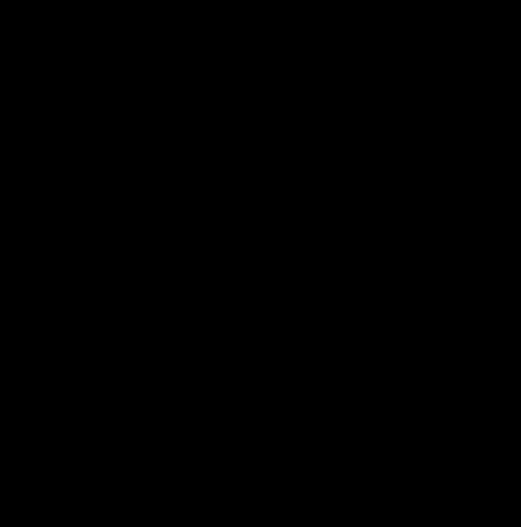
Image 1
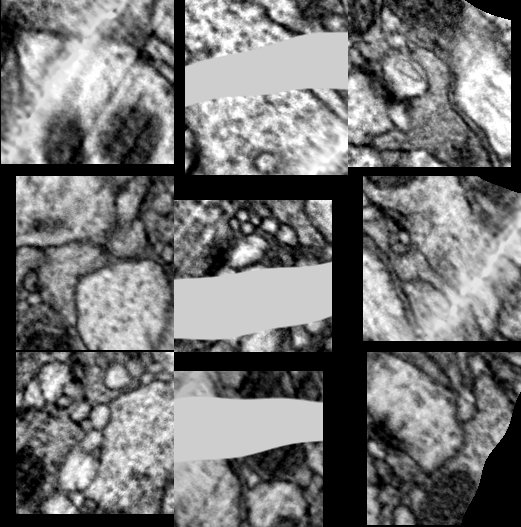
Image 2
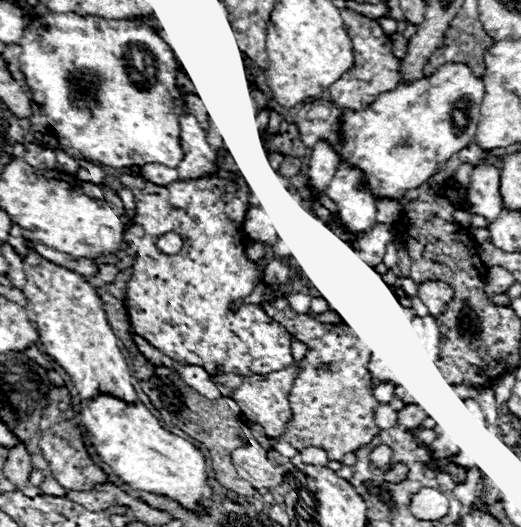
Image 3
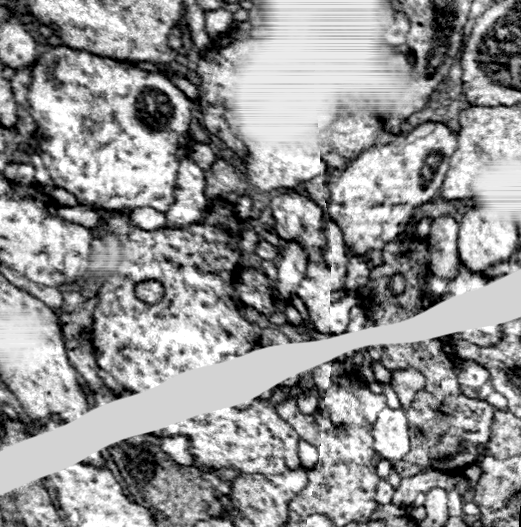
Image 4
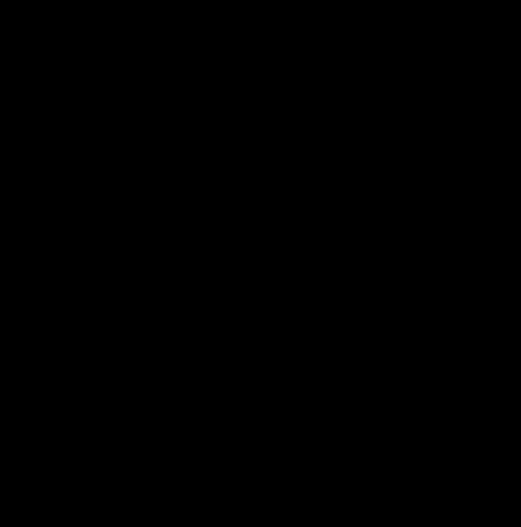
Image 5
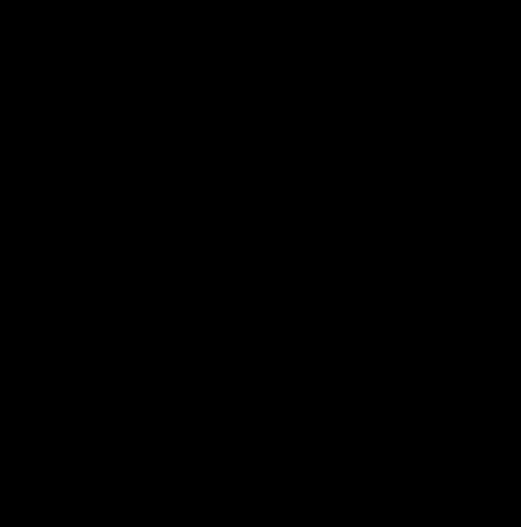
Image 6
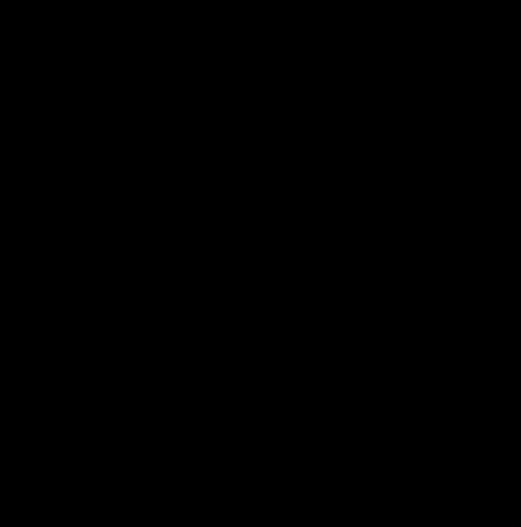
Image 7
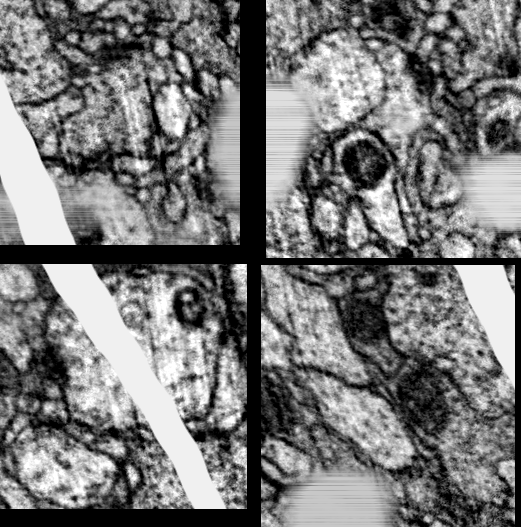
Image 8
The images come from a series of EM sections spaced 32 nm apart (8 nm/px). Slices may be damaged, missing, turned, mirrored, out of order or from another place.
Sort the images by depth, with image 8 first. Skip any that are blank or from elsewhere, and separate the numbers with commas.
8, 4, 3, 2

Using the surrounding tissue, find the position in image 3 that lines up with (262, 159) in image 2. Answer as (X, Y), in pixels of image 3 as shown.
(177, 244)

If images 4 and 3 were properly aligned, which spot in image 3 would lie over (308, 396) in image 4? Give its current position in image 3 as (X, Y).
(300, 294)

